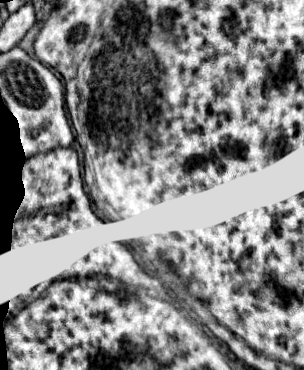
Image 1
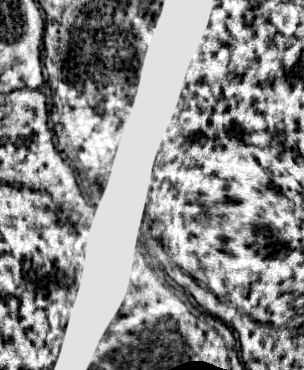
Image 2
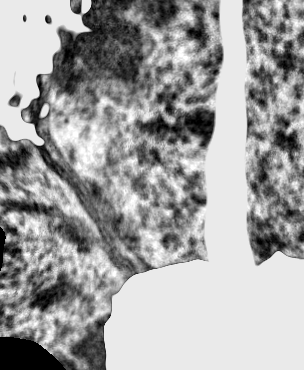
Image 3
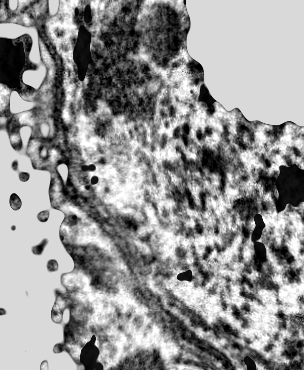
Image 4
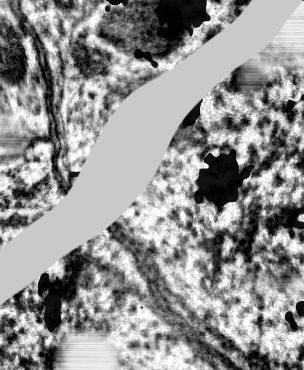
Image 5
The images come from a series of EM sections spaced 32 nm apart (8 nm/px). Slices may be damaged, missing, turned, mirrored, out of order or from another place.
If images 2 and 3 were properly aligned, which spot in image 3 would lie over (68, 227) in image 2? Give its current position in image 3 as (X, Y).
(78, 244)

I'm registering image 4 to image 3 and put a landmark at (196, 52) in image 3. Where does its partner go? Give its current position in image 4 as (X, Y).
(195, 85)

